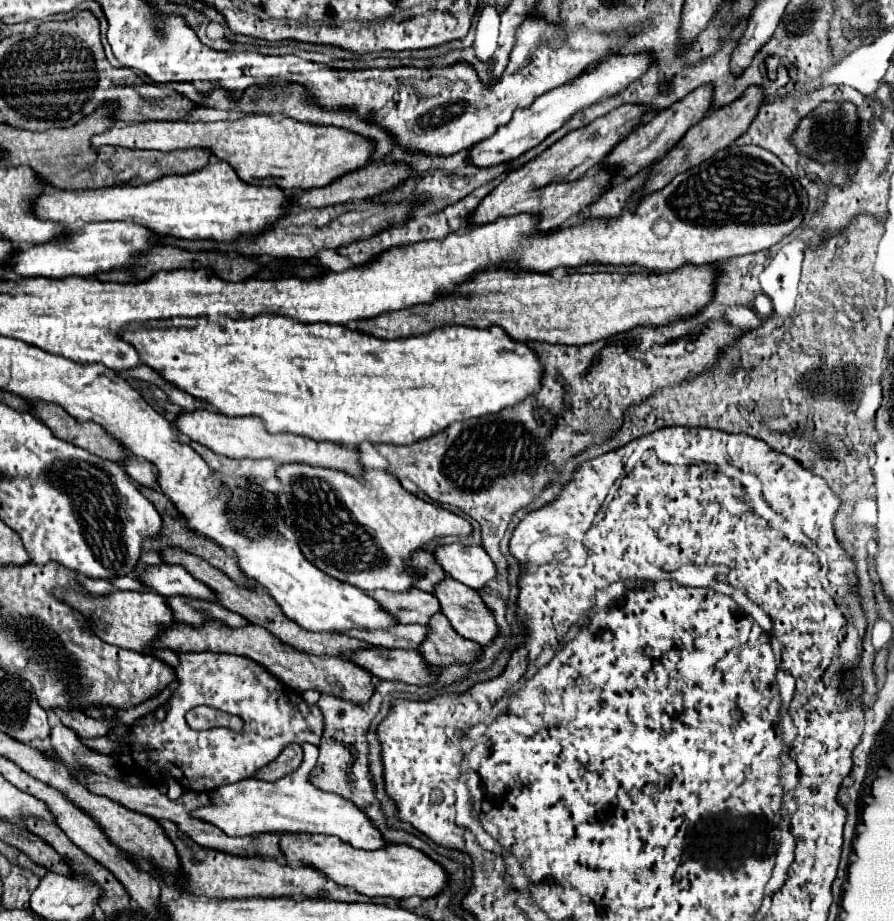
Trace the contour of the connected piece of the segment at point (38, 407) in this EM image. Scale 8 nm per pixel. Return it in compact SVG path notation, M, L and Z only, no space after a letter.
M30 401L30 411L44 425L48 425L58 439L70 441L72 445L92 451L102 459L118 463L124 461L126 451L100 425L94 425L92 421L80 423L74 417L70 417L62 407L46 401Z

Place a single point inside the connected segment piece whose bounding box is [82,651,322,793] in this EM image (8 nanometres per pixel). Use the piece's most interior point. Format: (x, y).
(233, 684)

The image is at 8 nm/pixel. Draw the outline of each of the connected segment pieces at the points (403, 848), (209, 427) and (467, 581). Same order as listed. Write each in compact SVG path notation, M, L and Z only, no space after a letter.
M280 833L280 851L286 859L286 865L306 865L314 867L326 879L332 879L336 885L354 887L358 893L368 897L434 897L446 887L446 871L428 859L422 851L408 845L386 845L376 851L354 849L340 839L330 835L306 835L306 833Z
M206 409L192 411L192 413L180 413L174 421L178 433L182 433L186 439L196 441L204 447L208 447L214 453L232 457L232 459L264 459L270 457L278 463L306 463L306 465L318 465L318 467L332 467L346 471L354 477L362 477L362 465L358 461L358 451L342 449L334 443L326 441L314 441L300 435L286 435L286 433L268 433L262 419L258 417L226 417L220 413L212 413Z
M462 543L438 545L434 549L434 559L446 569L446 575L472 589L480 589L496 577L496 567L482 547L468 547Z

